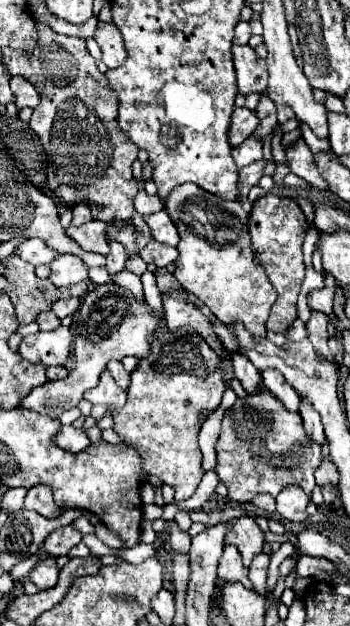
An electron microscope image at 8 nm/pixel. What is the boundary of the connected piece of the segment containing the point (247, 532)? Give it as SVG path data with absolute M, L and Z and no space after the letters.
M243 516L243 518L231 520L231 530L229 530L229 536L225 536L225 544L235 544L243 558L243 564L249 566L251 560L263 550L265 534L259 530L255 518Z

